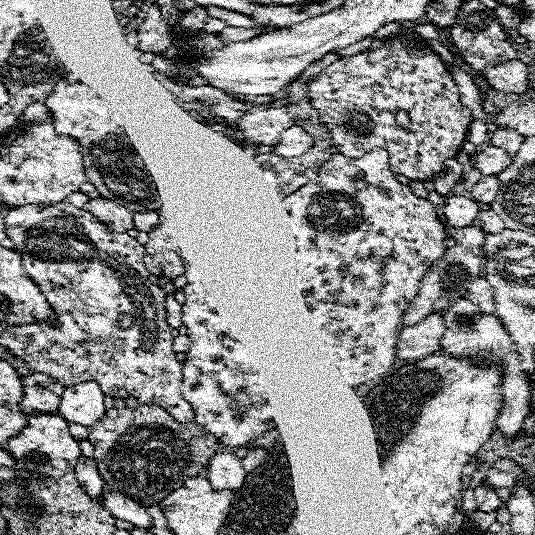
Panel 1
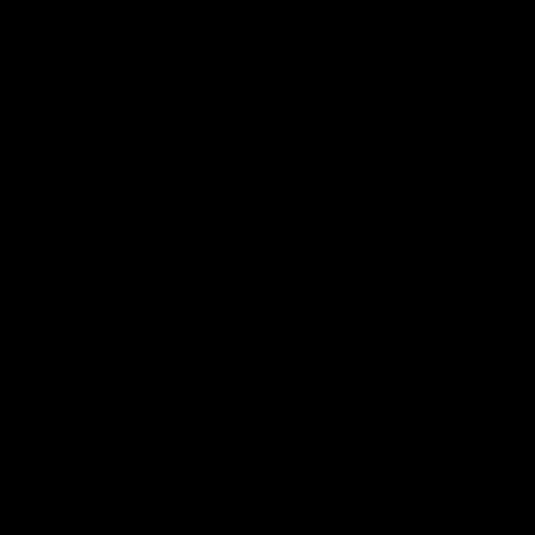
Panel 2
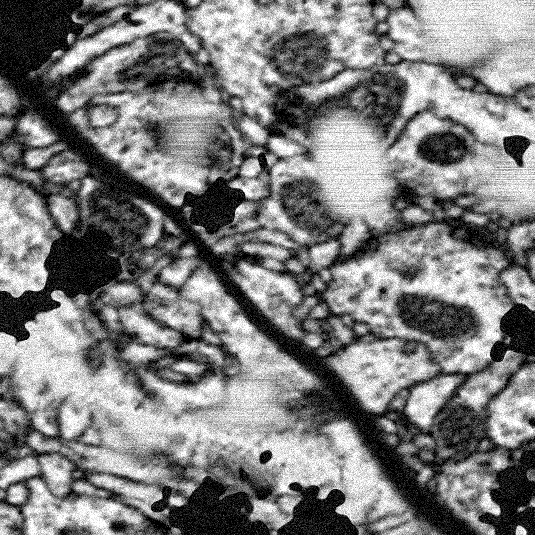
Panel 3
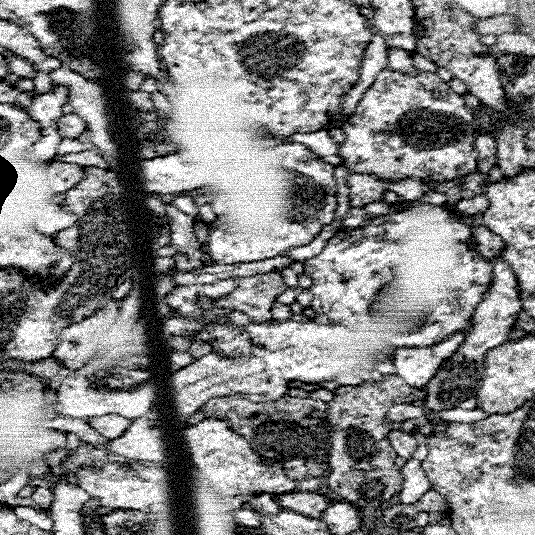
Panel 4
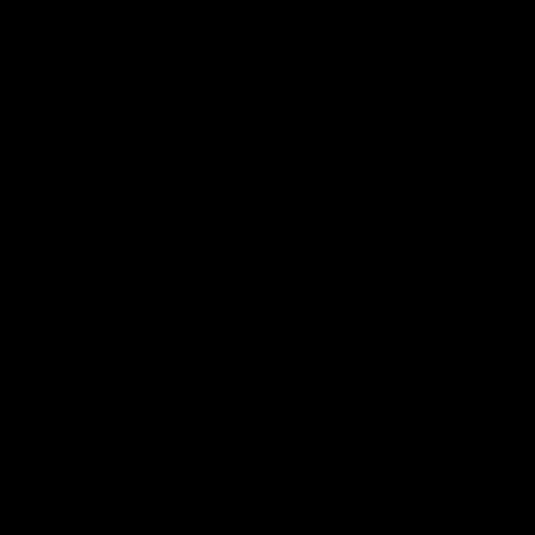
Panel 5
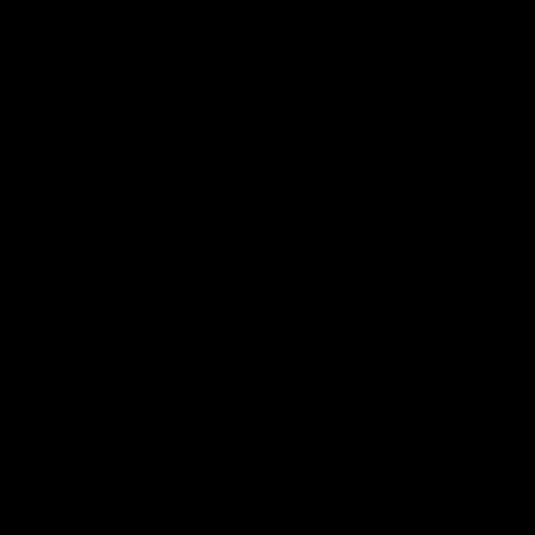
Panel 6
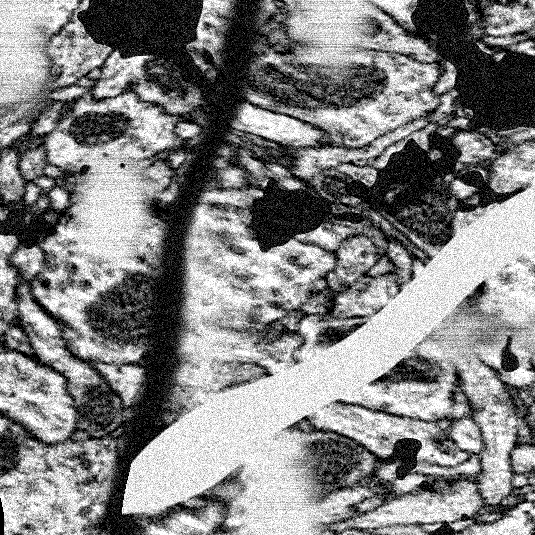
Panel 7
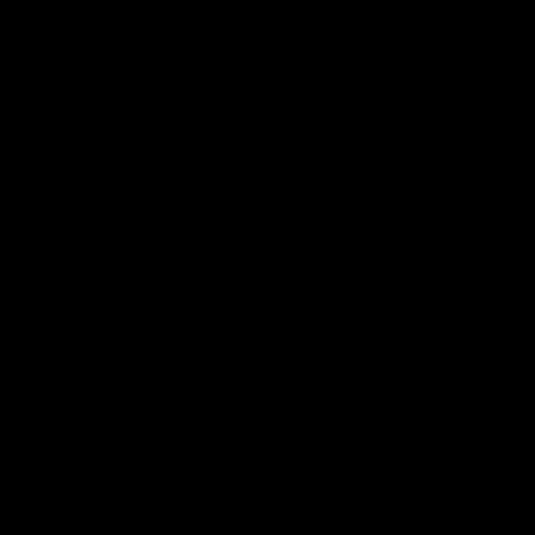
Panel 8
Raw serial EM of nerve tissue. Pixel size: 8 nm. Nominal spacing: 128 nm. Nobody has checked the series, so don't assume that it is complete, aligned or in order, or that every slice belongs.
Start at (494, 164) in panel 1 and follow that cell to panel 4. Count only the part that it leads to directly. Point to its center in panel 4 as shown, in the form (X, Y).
(1, 133)

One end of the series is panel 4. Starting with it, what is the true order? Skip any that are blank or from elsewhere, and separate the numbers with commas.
4, 7, 3, 1

